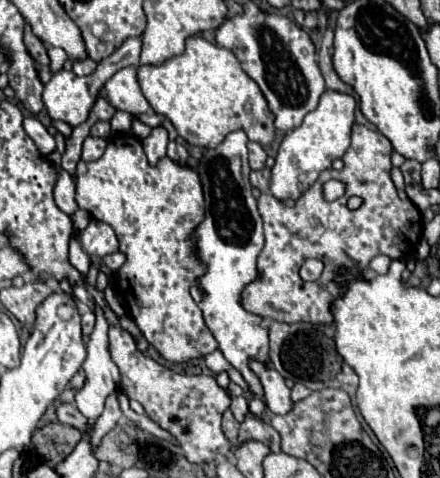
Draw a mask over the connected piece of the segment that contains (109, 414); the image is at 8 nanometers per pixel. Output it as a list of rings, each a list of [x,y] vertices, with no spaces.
[[[112,394],[108,400],[106,400],[106,408],[102,412],[102,416],[98,416],[98,420],[94,422],[94,432],[90,436],[90,446],[96,450],[98,444],[102,442],[102,436],[106,436],[106,432],[110,432],[116,422],[120,418],[120,408],[118,408],[118,400],[116,400],[116,394]]]

